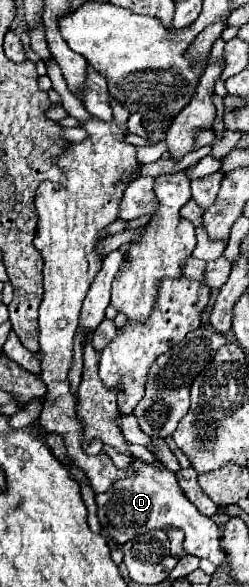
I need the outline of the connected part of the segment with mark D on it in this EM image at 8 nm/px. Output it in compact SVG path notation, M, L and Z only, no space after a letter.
M141 459L135 461L137 475L127 477L121 481L115 481L113 489L107 493L101 493L95 497L97 501L97 515L105 531L113 537L113 541L119 543L119 547L137 535L137 531L151 531L151 529L167 529L167 527L179 527L185 531L185 551L191 555L197 555L199 559L207 559L215 563L215 567L223 567L225 563L225 551L221 547L221 535L211 517L205 517L185 499L185 493L181 491L175 473L169 469L155 469L149 463L143 463Z

